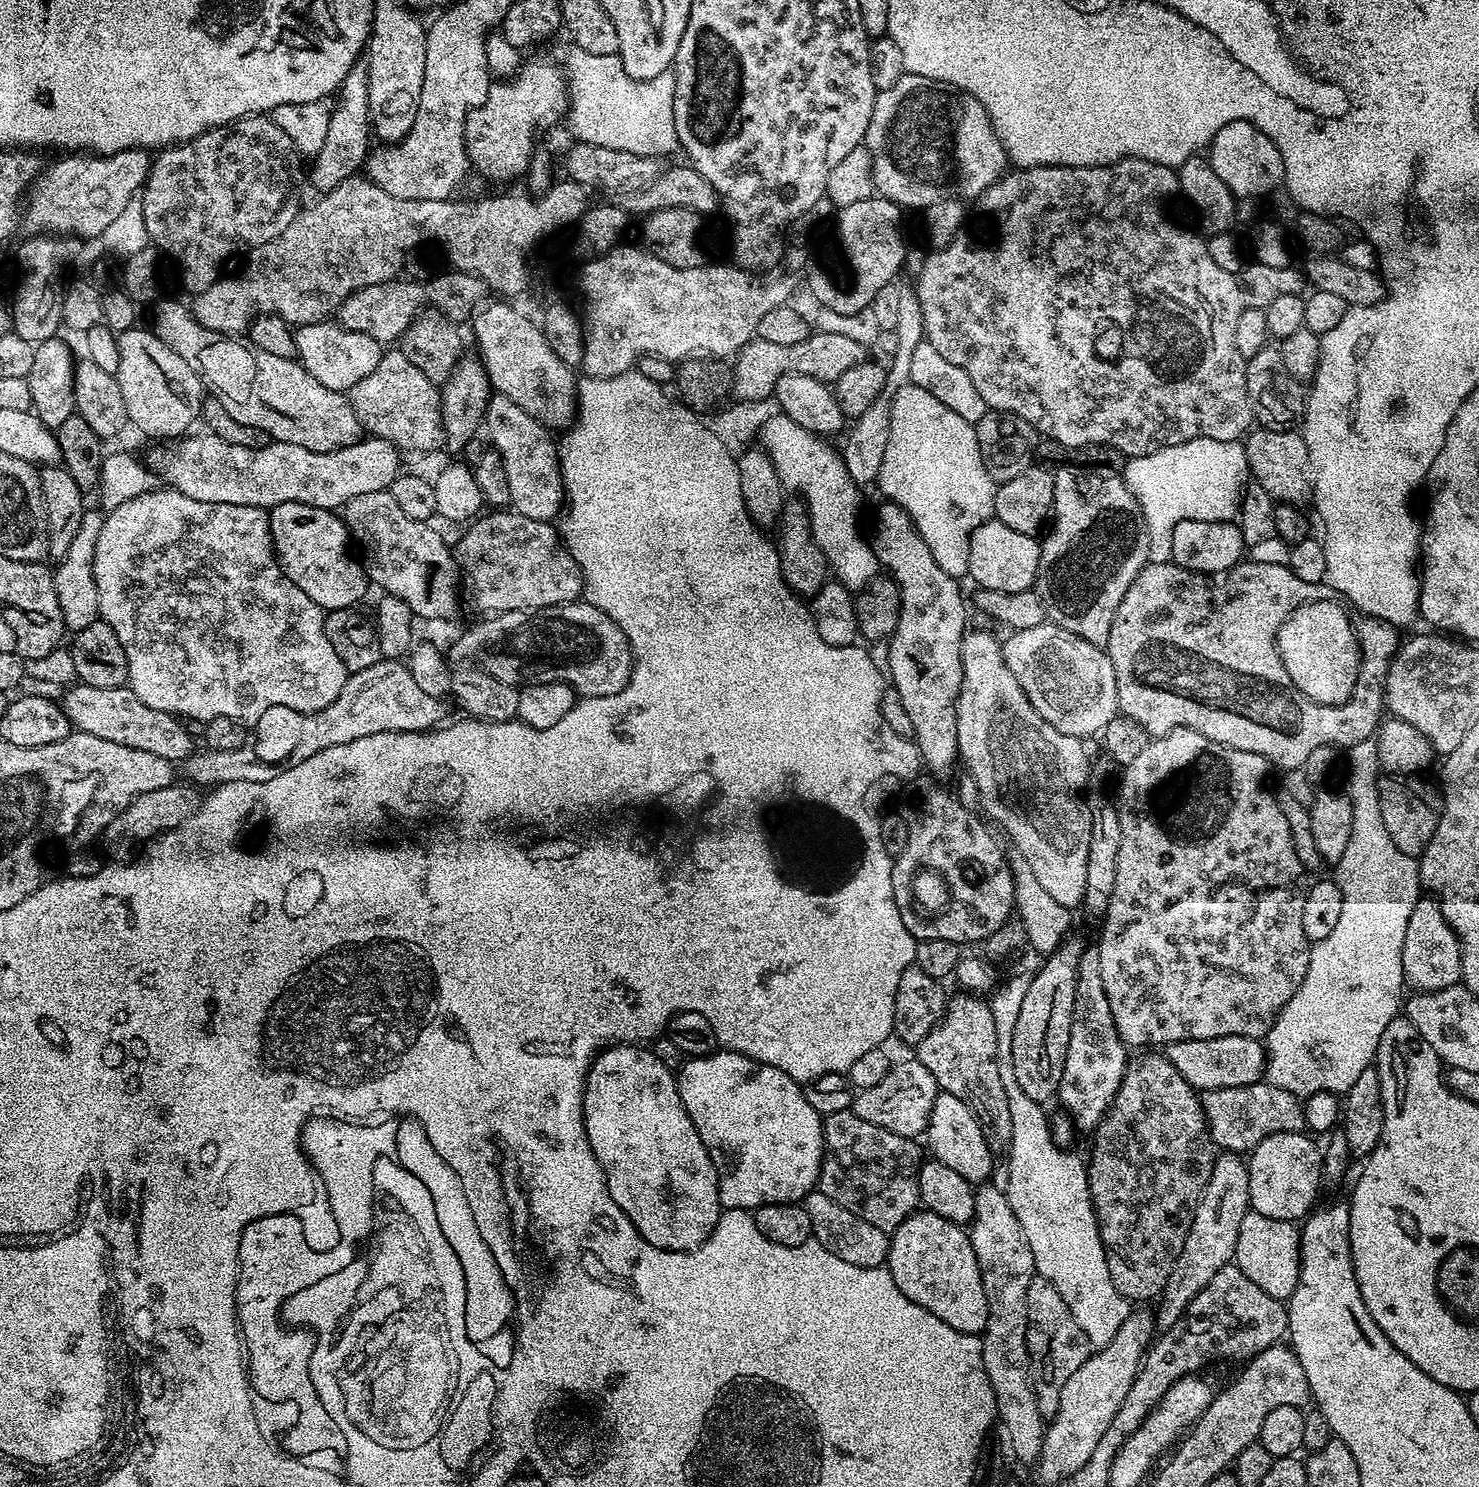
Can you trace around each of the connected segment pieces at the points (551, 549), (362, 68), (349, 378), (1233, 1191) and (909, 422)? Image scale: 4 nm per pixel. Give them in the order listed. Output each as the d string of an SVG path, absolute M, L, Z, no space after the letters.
M492 510L490 514L481 515L479 519L471 525L472 529L465 534L460 540L460 552L462 557L462 568L468 572L472 572L472 596L476 599L476 604L480 608L485 608L485 613L499 614L501 612L513 612L514 610L522 610L523 608L545 608L546 606L558 606L559 604L573 603L581 595L582 592L582 573L577 567L577 563L566 555L566 548L558 539L557 529L546 520L535 520L534 518L526 518L522 514L511 510Z
M358 62L346 76L338 89L332 114L332 134L336 146L325 147L313 161L320 168L320 176L340 176L344 181L355 175L367 161L372 148L372 105L370 102L370 78L367 65Z
M317 322L302 325L295 329L296 356L322 386L330 386L330 390L347 393L366 374L370 374L378 366L382 355L382 344L370 334L355 332L345 326L336 324L323 324Z
M1227 1150L1221 1151L1214 1162L1210 1182L1206 1182L1206 1190L1202 1190L1202 1198L1192 1219L1190 1234L1186 1234L1182 1254L1176 1259L1159 1301L1158 1324L1159 1327L1161 1324L1161 1329L1167 1330L1174 1322L1178 1322L1202 1286L1206 1286L1206 1282L1210 1282L1210 1278L1214 1278L1214 1274L1218 1274L1218 1270L1222 1270L1222 1266L1229 1264L1235 1257L1238 1230L1242 1226L1242 1218L1250 1210L1249 1194L1250 1182L1245 1157Z
M912 390L901 391L890 400L888 441L885 444L878 485L880 484L881 490L888 495L885 497L891 503L905 508L909 516L916 521L916 528L930 546L942 571L960 578L968 571L972 535L976 533L978 526L993 519L998 486L992 481L984 465L975 427L967 424L965 420L944 420L946 409L943 404L938 403L928 392L917 394L910 391Z

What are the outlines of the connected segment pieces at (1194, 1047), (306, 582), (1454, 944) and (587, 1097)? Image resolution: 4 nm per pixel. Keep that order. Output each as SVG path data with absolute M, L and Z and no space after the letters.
M1223 1036L1209 1040L1183 1040L1167 1045L1171 1064L1198 1090L1246 1086L1257 1083L1266 1072L1266 1048L1251 1036Z
M282 502L270 510L268 521L272 527L272 542L284 573L317 606L325 610L350 608L363 601L370 580L365 565L360 565L348 553L350 533L335 511L315 508L302 502Z
M1421 895L1406 926L1406 942L1402 942L1402 970L1407 987L1421 992L1437 992L1461 983L1462 954L1456 932L1446 922L1440 904L1431 895Z
M617 1042L597 1055L584 1086L584 1125L592 1153L604 1167L614 1202L618 1202L646 1242L667 1252L692 1252L711 1238L722 1211L718 1164L712 1161L713 1153L704 1145L704 1138L680 1097L673 1069L663 1064L651 1047Z

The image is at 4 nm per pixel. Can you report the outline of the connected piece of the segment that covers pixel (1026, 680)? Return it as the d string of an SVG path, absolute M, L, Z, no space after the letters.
M1051 622L1030 626L1030 630L1015 630L1007 641L1003 641L1004 661L1028 696L1028 700L1038 710L1054 730L1067 736L1085 738L1103 733L1104 728L1118 715L1118 682L1111 655L1101 645L1086 642L1070 630Z

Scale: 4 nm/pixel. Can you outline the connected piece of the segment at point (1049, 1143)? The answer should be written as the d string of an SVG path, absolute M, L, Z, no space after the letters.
M994 996L991 997L990 1003L992 1005L992 1013L996 1022L996 1029L998 1030L998 1050L996 1051L996 1061L998 1062L998 1070L1002 1078L1002 1086L1008 1095L1008 1105L1010 1106L1010 1122L1012 1123L1012 1137L1008 1143L1008 1150L1006 1159L1008 1159L1008 1184L1006 1183L1006 1195L1010 1206L1014 1210L1014 1214L1018 1218L1018 1222L1022 1226L1022 1230L1026 1234L1026 1242L1030 1246L1030 1250L1034 1254L1034 1262L1036 1263L1037 1273L1046 1274L1048 1281L1056 1287L1062 1294L1062 1298L1067 1300L1068 1309L1074 1314L1074 1318L1082 1330L1086 1334L1089 1345L1093 1349L1099 1350L1105 1348L1108 1343L1114 1338L1114 1334L1118 1334L1118 1330L1122 1326L1122 1322L1130 1315L1129 1301L1124 1299L1124 1295L1116 1289L1114 1282L1110 1278L1110 1266L1108 1259L1104 1253L1104 1243L1100 1237L1100 1227L1096 1224L1096 1213L1092 1210L1092 1195L1088 1189L1088 1169L1083 1159L1079 1160L1074 1153L1068 1152L1072 1150L1065 1150L1061 1145L1058 1145L1052 1140L1052 1129L1050 1127L1049 1117L1044 1117L1041 1101L1031 1100L1026 1098L1026 1094L1022 1094L1022 1086L1018 1086L1018 1082L1014 1078L1014 1062L1012 1061L1012 1035L1014 1034L1014 1022L1018 1022L1018 1010L1022 1010L1022 1002L1020 1000L997 1000Z

